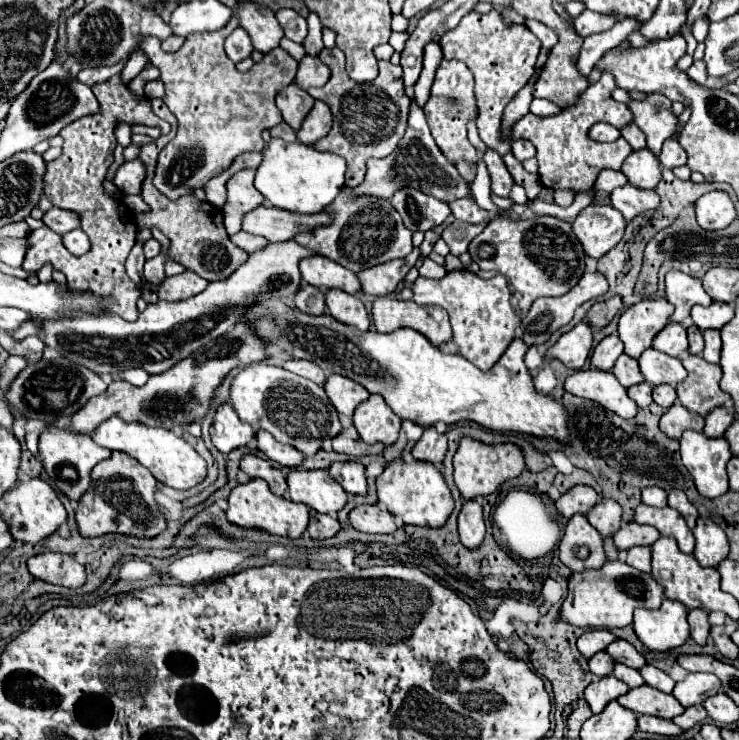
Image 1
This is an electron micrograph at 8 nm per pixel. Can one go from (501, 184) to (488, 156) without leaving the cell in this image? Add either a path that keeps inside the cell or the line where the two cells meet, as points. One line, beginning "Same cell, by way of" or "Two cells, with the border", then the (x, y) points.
Same cell, by way of (497, 168)

